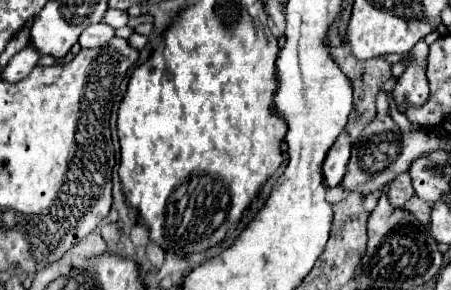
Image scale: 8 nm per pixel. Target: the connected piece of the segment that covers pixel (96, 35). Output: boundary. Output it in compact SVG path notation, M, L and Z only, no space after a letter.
M98 22L90 28L86 28L86 32L82 32L80 46L82 48L98 48L98 46L104 46L112 36L114 36L114 28L106 26L104 22Z

